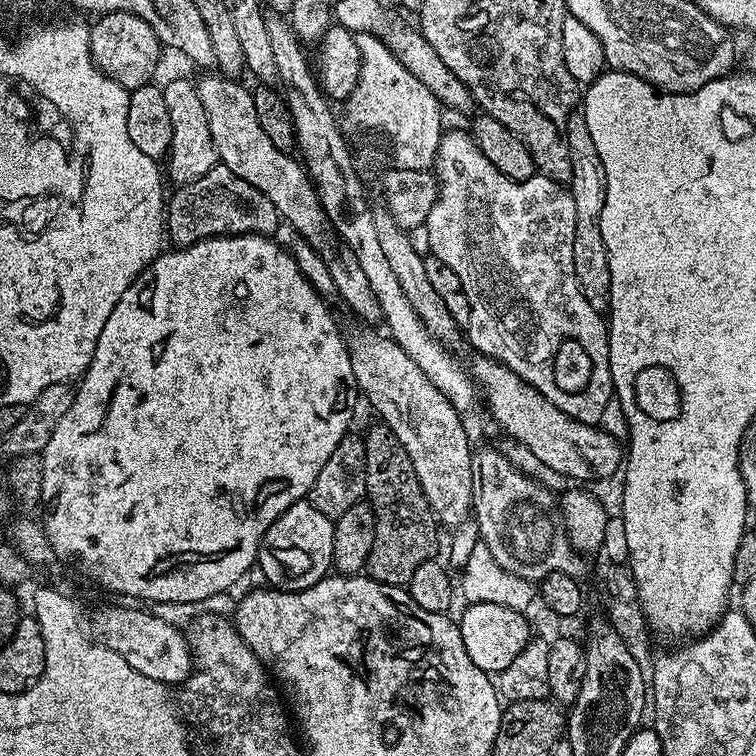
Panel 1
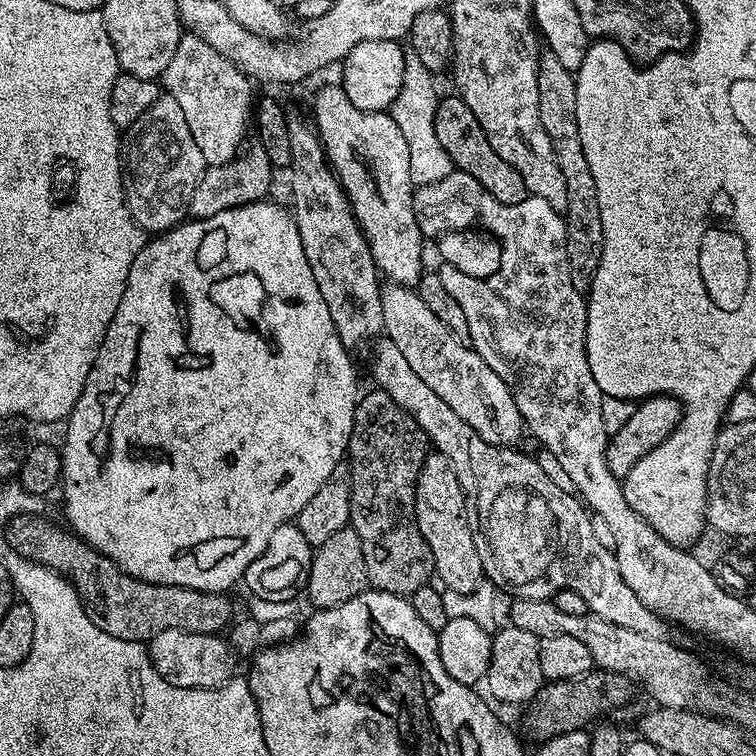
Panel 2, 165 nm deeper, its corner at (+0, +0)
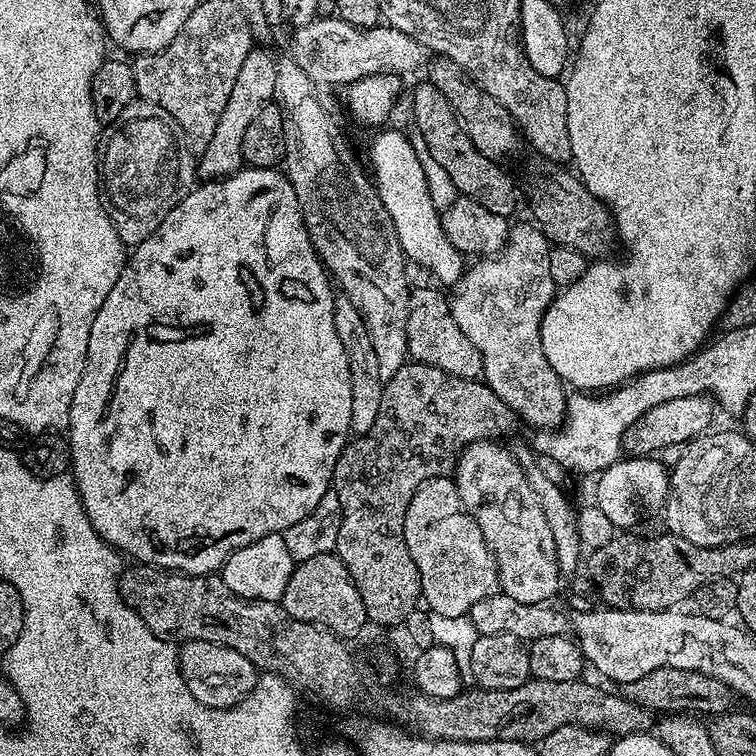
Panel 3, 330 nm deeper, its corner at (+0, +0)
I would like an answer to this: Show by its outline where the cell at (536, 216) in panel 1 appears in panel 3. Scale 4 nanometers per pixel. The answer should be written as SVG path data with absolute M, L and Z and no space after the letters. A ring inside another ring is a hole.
M513 223L503 248L494 256L477 259L473 263L476 265L473 268L471 265L465 271L451 289L450 303L454 322L458 322L462 334L466 334L466 338L470 338L470 342L474 342L474 346L482 354L483 383L489 384L494 394L498 394L498 398L502 398L502 402L506 402L506 406L510 406L523 423L525 420L526 423L533 424L532 428L536 430L556 430L565 423L568 396L564 392L565 381L550 366L540 345L540 323L544 311L558 295L558 285L554 278L550 278L550 241L535 223L527 223Z

